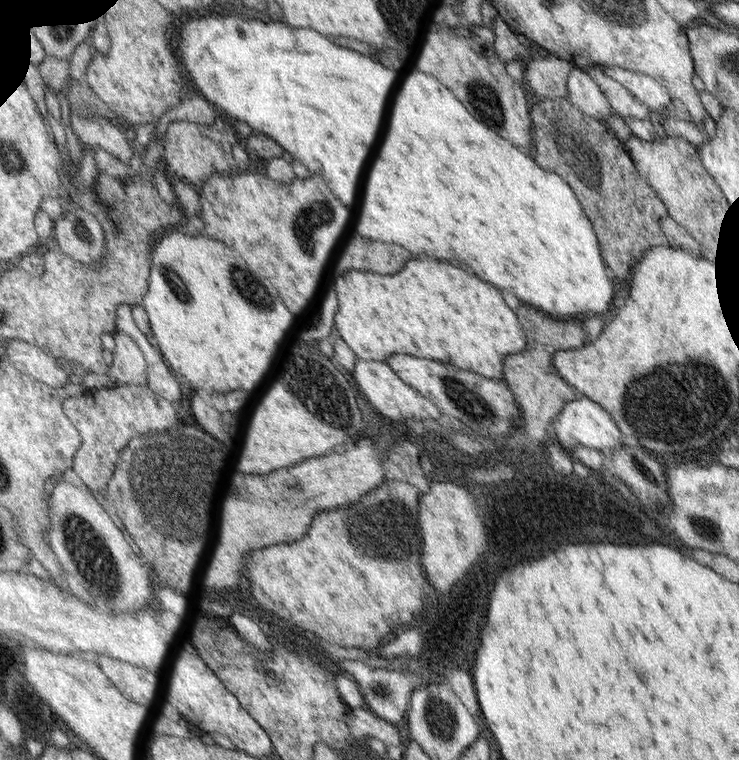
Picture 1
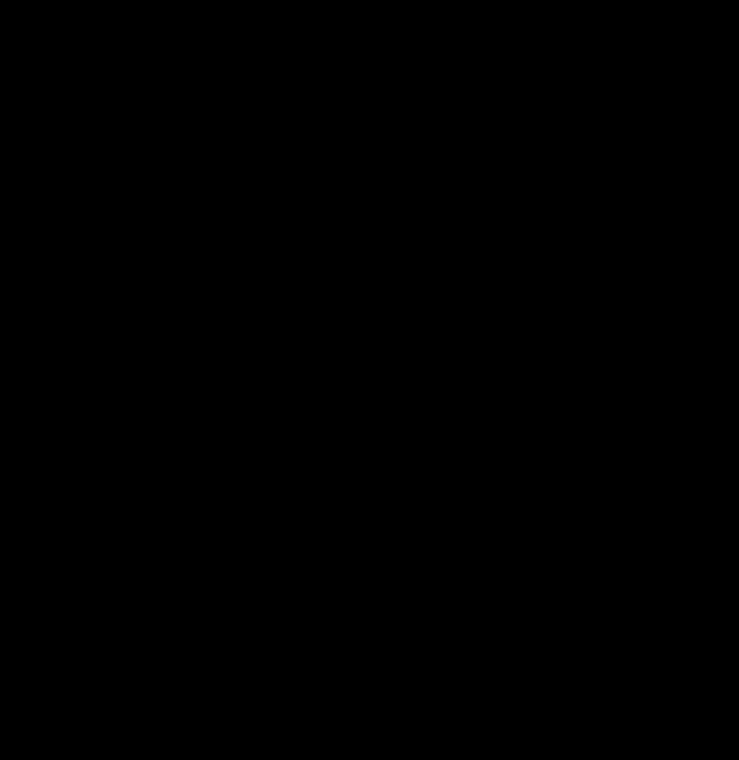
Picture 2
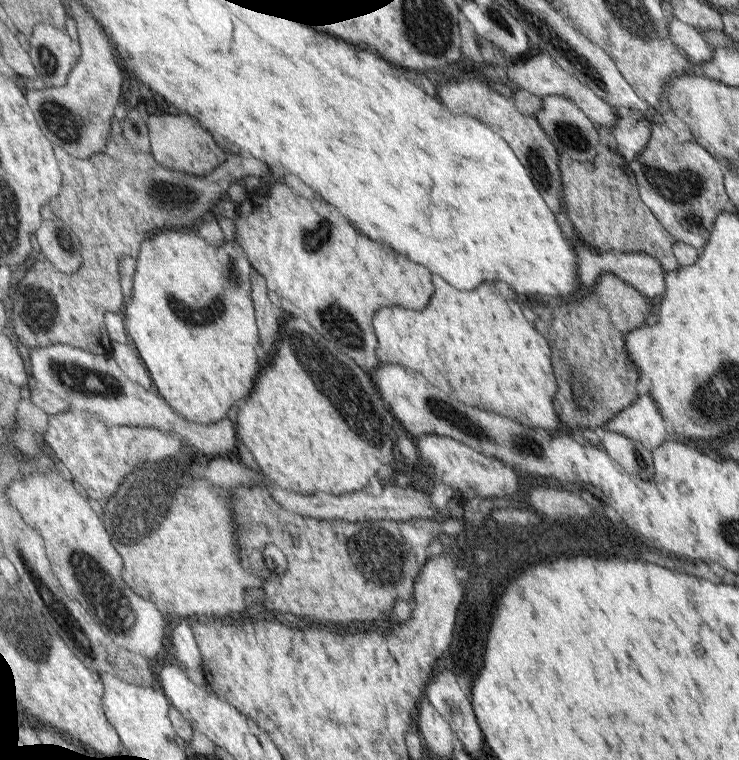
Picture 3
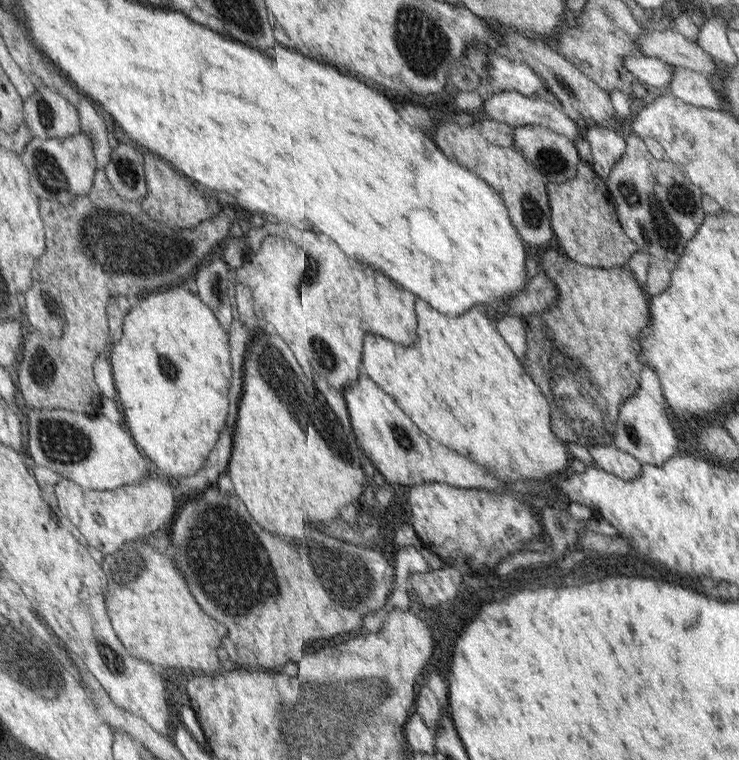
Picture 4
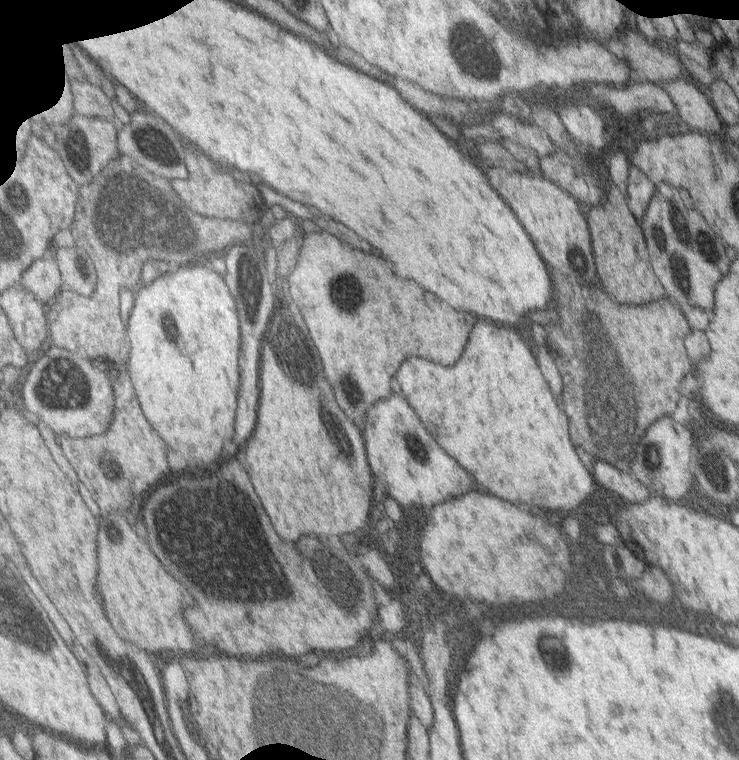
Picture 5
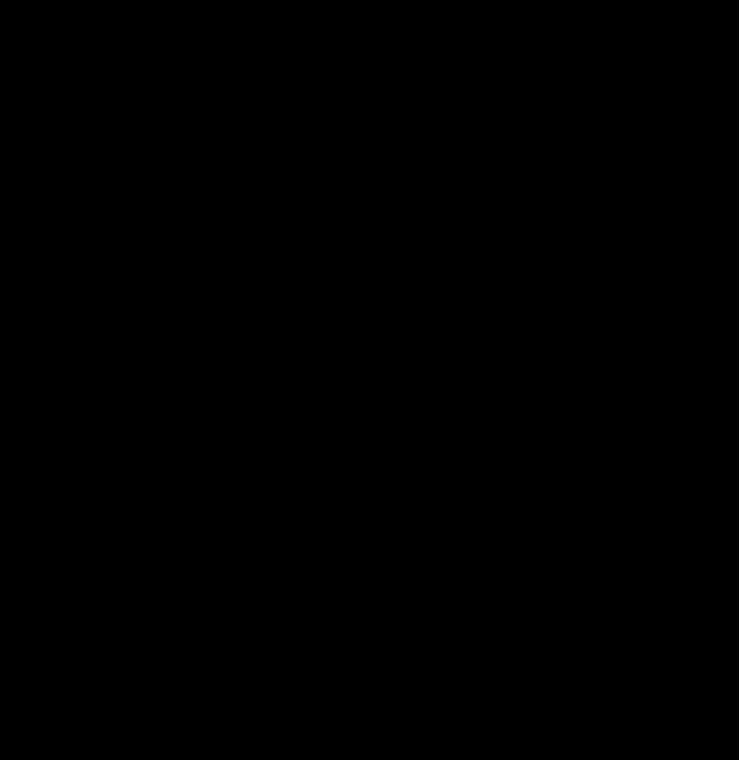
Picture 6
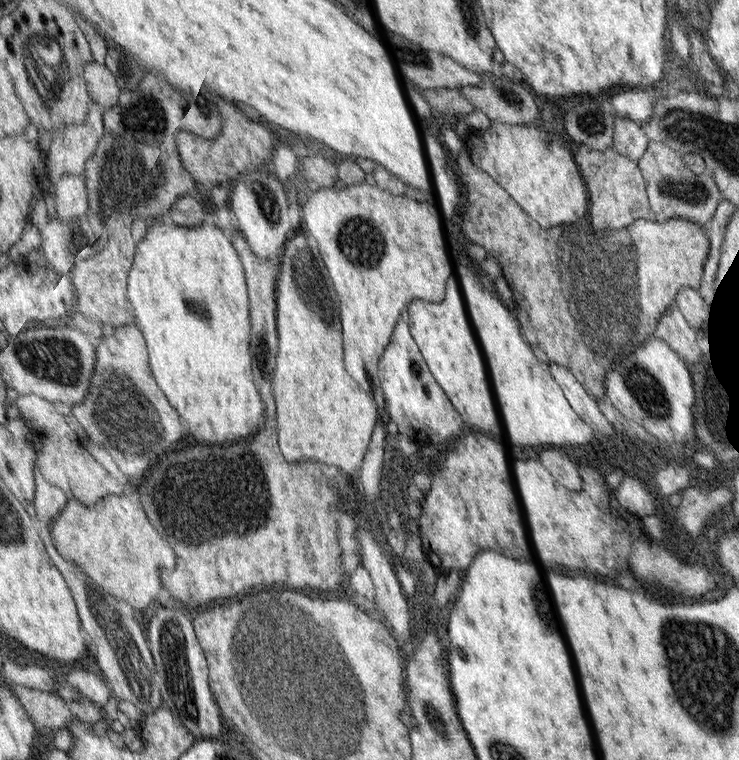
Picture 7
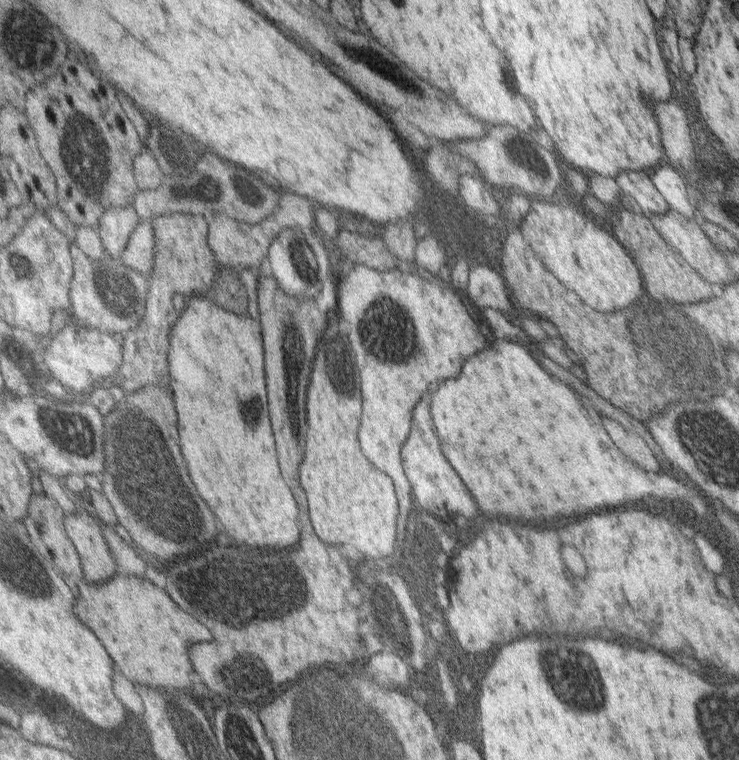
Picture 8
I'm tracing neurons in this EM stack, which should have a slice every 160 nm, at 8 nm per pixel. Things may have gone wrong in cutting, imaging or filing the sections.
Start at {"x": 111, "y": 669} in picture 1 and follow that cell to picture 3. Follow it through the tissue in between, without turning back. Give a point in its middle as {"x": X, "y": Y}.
{"x": 141, "y": 715}

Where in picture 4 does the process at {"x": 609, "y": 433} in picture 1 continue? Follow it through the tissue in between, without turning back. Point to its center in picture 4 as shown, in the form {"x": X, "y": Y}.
{"x": 643, "y": 429}

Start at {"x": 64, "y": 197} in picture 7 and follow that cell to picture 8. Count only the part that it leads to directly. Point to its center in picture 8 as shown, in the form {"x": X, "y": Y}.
{"x": 141, "y": 253}

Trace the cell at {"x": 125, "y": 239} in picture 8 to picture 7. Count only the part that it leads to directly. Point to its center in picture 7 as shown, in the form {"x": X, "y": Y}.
{"x": 70, "y": 151}

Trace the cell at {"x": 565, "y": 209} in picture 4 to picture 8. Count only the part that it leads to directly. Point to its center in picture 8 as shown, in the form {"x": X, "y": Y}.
{"x": 669, "y": 277}

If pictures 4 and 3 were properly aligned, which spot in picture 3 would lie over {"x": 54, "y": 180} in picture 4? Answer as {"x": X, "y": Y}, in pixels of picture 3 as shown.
{"x": 67, "y": 137}

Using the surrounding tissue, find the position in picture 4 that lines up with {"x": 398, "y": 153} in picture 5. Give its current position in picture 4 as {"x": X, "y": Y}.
{"x": 357, "y": 146}

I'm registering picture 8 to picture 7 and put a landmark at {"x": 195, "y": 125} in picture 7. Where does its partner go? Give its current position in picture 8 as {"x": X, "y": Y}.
{"x": 221, "y": 198}

